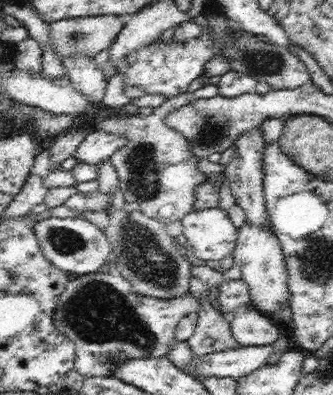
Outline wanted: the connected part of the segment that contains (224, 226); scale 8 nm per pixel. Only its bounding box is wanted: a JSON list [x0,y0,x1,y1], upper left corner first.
[183,206,239,262]

